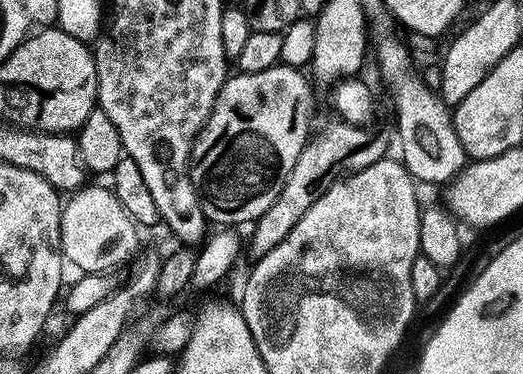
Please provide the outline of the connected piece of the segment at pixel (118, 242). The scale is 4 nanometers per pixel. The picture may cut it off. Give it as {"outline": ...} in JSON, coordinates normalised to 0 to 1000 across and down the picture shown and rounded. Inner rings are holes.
{"outline":[[[166,489],[130,527],[136,529],[130,537],[126,529],[117,548],[113,663],[134,706],[138,698],[159,730],[201,730],[226,722],[226,709],[260,684],[268,663],[266,634],[258,626],[262,604],[210,503]]]}

